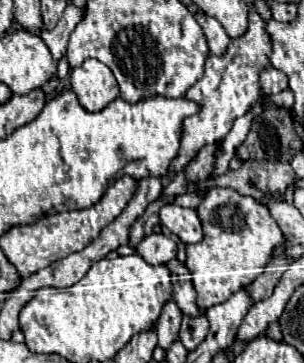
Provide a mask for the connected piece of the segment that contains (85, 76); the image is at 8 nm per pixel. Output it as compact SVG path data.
M86 59L80 67L74 67L70 81L80 105L92 113L102 111L120 95L114 73L98 59Z

